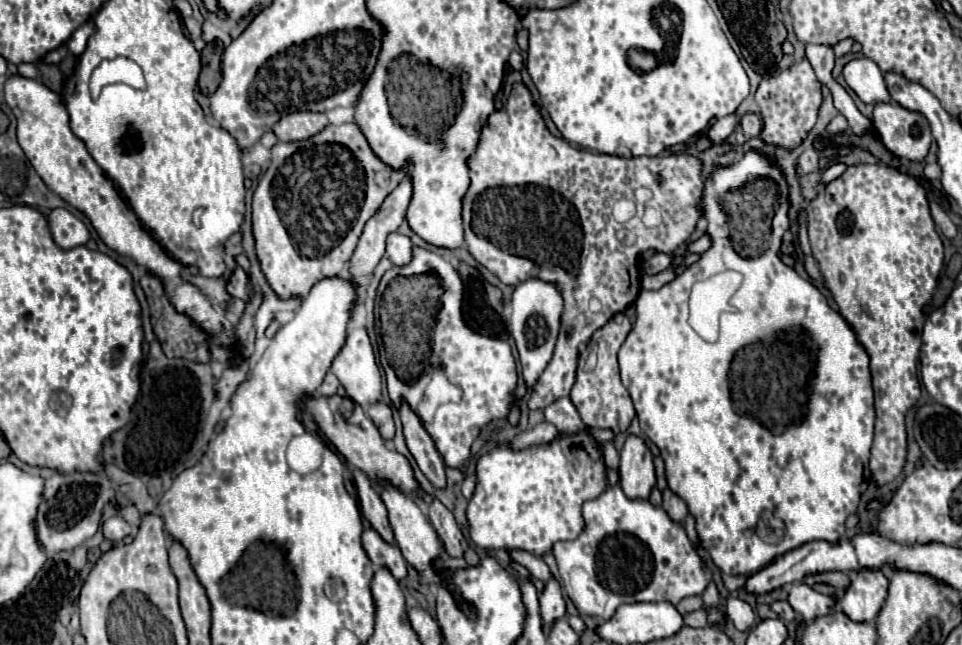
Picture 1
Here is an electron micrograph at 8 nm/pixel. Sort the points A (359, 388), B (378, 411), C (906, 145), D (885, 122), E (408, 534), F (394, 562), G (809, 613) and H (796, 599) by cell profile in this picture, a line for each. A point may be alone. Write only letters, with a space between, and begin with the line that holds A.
A
B
C D
E
F
G H

